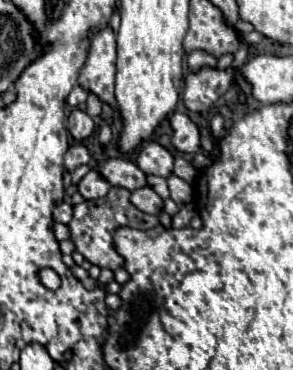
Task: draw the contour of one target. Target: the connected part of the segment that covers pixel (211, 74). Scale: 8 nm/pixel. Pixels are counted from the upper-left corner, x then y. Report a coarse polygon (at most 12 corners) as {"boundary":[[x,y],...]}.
{"boundary":[[202,68],[184,82],[190,112],[208,110],[230,86],[234,72]]}

